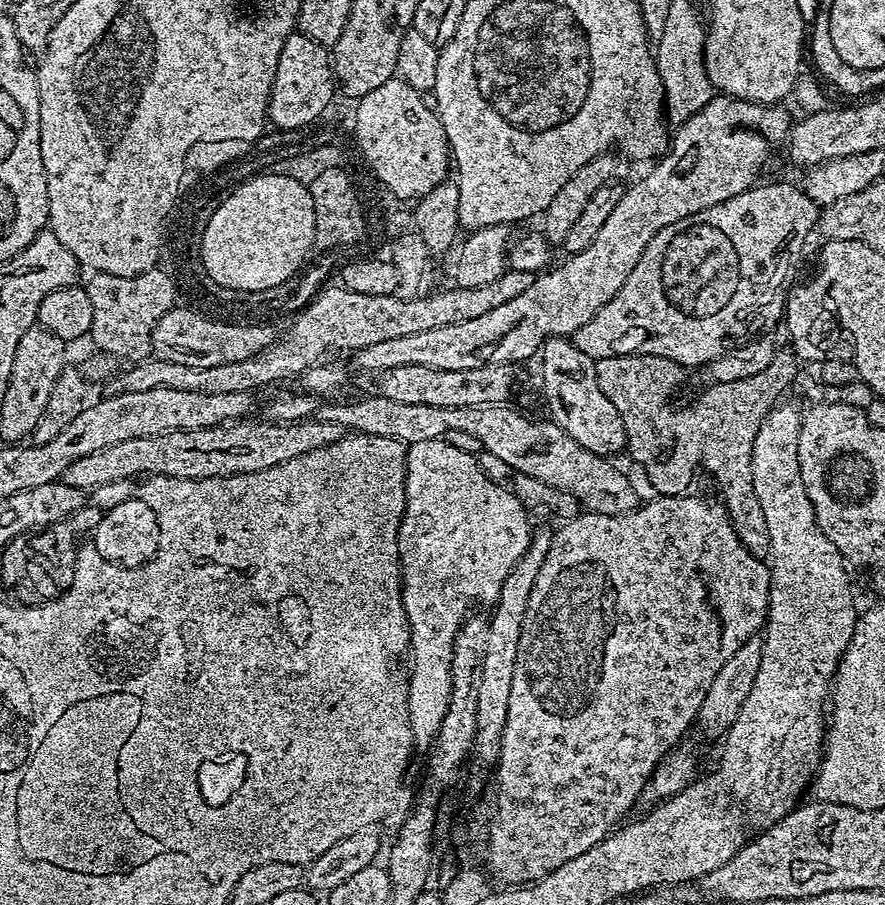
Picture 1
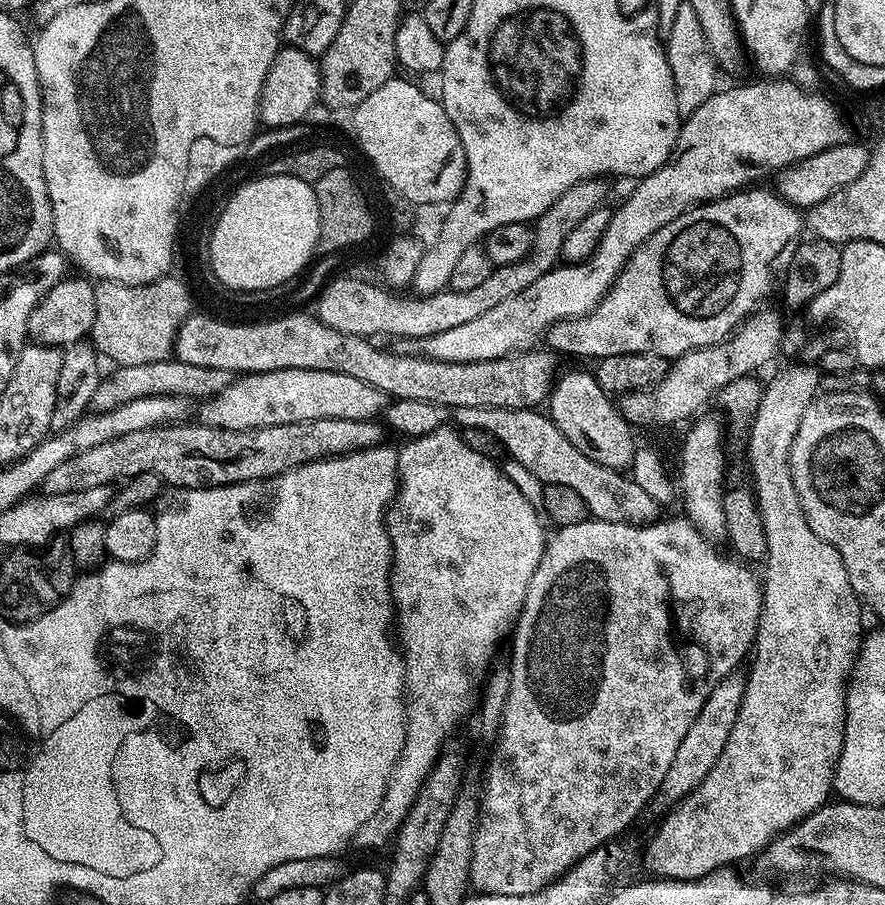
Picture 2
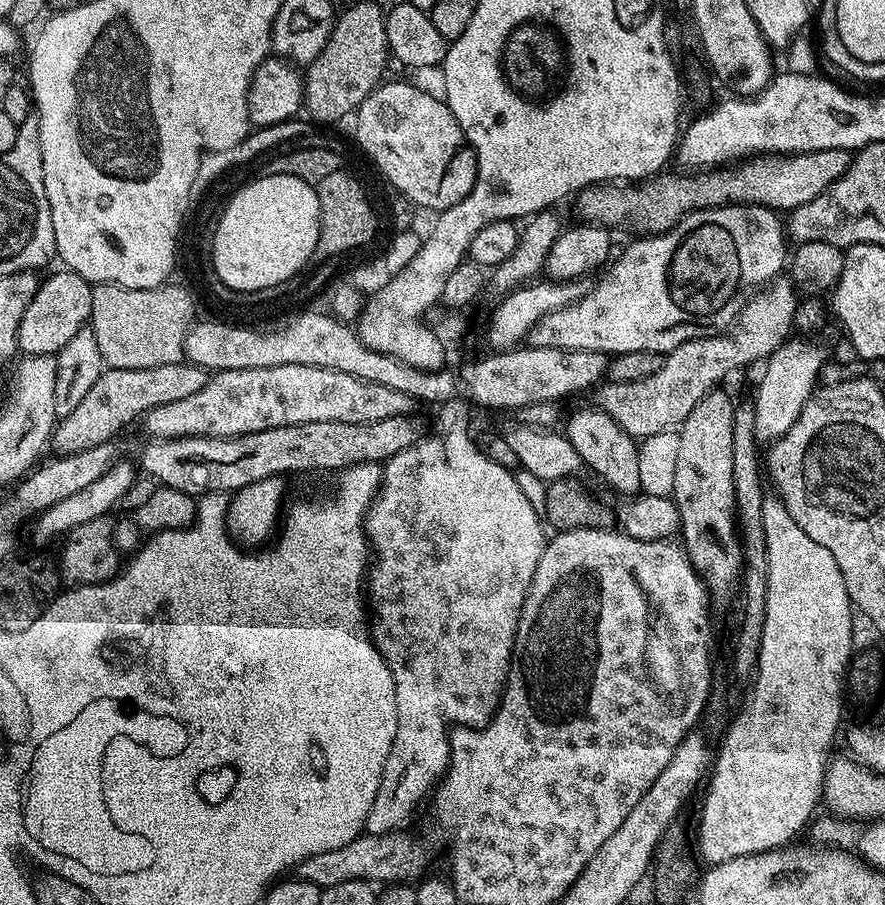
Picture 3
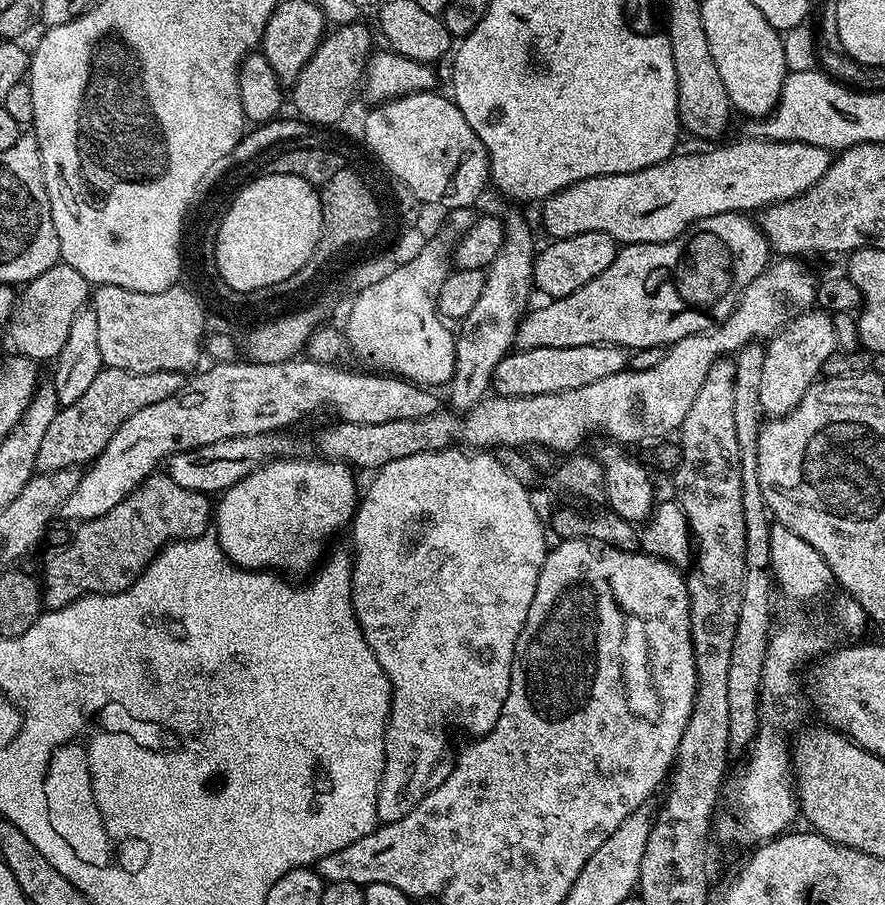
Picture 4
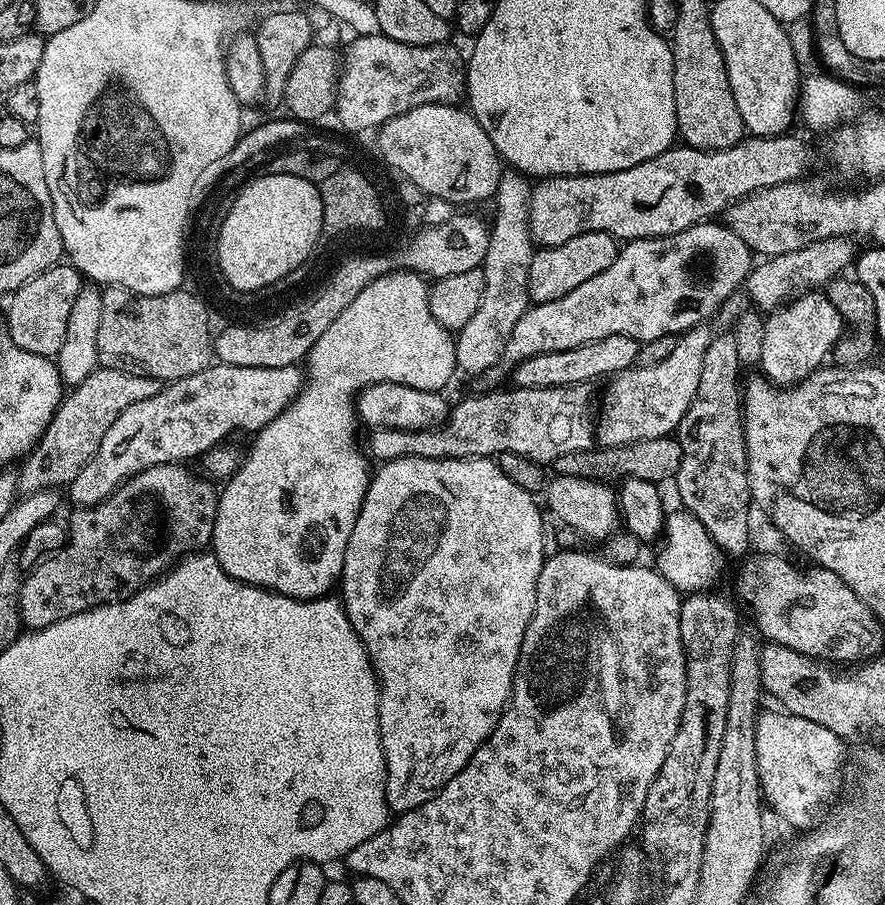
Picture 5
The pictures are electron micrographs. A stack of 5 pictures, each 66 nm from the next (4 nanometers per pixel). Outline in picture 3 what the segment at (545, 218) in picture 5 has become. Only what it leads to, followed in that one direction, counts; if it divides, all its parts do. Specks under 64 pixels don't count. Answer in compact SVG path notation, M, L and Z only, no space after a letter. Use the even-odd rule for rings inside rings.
M846 148L818 150L817 152L793 152L790 156L761 154L737 163L735 165L736 172L712 170L707 174L697 175L700 176L697 180L691 180L688 177L691 175L684 174L680 184L676 180L664 180L660 184L660 196L656 192L644 192L639 196L632 189L635 187L632 186L593 186L585 189L579 195L581 216L579 219L601 226L613 226L612 224L620 224L623 220L630 219L636 212L632 220L638 227L645 228L643 230L645 233L659 234L667 232L680 219L682 213L687 214L698 208L718 208L726 204L766 204L777 210L783 210L783 208L791 210L798 206L806 206L806 202L814 202L814 198L818 198L818 194L822 194L833 182L842 178L842 174L848 171L853 160L853 153Z

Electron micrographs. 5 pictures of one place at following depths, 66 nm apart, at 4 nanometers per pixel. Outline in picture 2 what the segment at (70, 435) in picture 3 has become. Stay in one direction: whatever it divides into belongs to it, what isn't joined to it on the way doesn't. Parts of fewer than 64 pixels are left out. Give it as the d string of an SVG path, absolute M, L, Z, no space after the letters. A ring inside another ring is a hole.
M175 358L159 360L158 362L146 362L142 366L126 366L125 368L117 367L116 372L107 373L106 378L101 379L98 390L94 390L94 398L92 399L92 408L98 412L109 412L118 406L122 406L126 402L134 402L138 398L146 398L147 396L187 396L193 401L199 402L207 396L212 398L219 397L222 390L226 390L226 386L230 386L234 379L233 373L226 370L214 370L214 366L190 366L190 362L182 362Z

